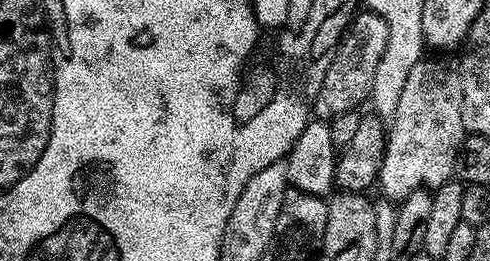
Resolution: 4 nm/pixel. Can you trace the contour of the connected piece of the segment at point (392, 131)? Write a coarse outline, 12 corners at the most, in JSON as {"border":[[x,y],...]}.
{"border":[[420,59],[386,127],[378,190],[402,201],[456,174],[455,66]]}

